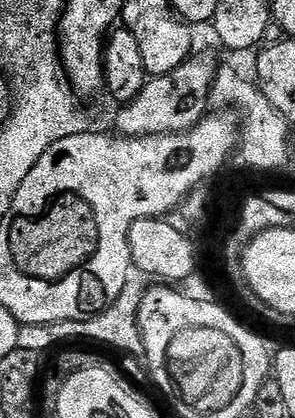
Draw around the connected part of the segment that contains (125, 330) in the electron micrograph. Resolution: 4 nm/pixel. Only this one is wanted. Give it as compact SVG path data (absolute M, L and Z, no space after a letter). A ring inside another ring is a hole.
M130 281L101 315L94 315L91 319L79 323L47 323L46 325L25 323L18 333L18 345L22 349L47 353L55 343L64 343L67 339L97 339L98 342L105 343L108 347L117 347L128 355L143 356L144 342L138 325L138 309L144 292L143 286L139 287L136 281Z

